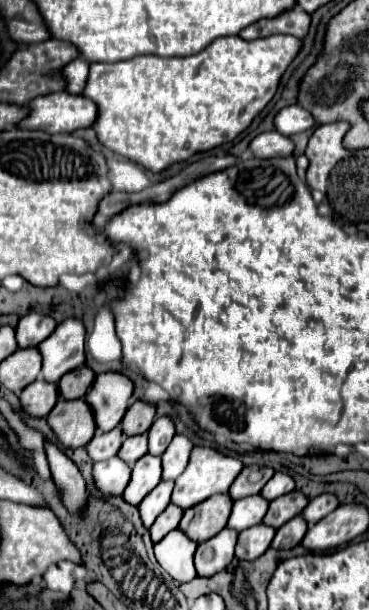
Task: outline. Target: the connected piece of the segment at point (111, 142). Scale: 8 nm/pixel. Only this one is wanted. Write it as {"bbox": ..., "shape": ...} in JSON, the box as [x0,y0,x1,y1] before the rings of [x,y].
{"bbox":[83,35,301,173],"shape":[[[239,35],[219,37],[209,47],[189,57],[157,57],[139,55],[117,63],[91,63],[83,97],[97,105],[93,131],[103,147],[135,161],[137,165],[159,173],[171,163],[189,159],[197,151],[209,151],[223,141],[233,141],[253,117],[273,99],[277,83],[297,55],[301,41],[293,35],[269,35],[253,41],[243,41]]]}

